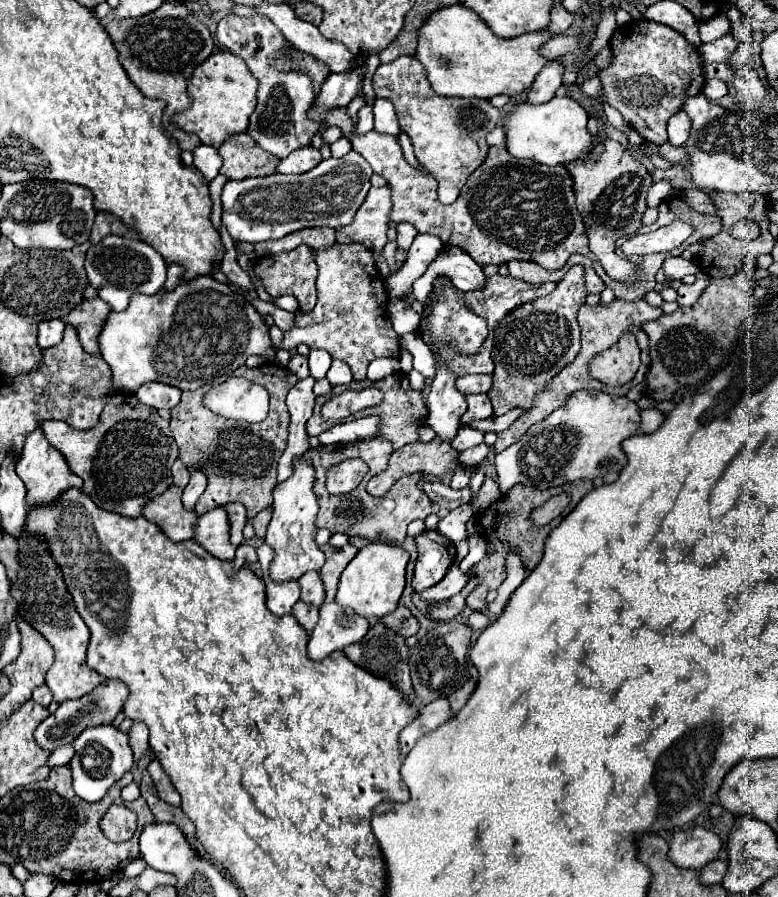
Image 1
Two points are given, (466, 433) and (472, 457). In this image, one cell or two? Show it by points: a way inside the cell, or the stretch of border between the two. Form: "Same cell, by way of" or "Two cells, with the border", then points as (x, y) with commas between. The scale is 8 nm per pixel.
Two cells, with the border (459, 454), (462, 451), (466, 451), (466, 449), (477, 447), (478, 445), (481, 445), (484, 442)

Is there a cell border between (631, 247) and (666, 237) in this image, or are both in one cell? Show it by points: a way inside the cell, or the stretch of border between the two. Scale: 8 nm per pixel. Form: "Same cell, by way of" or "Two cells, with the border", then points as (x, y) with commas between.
Same cell, by way of (641, 249)

